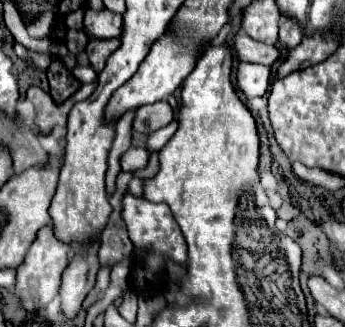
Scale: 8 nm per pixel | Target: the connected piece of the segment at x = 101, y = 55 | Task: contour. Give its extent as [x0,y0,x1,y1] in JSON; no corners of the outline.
[86,37,116,71]

